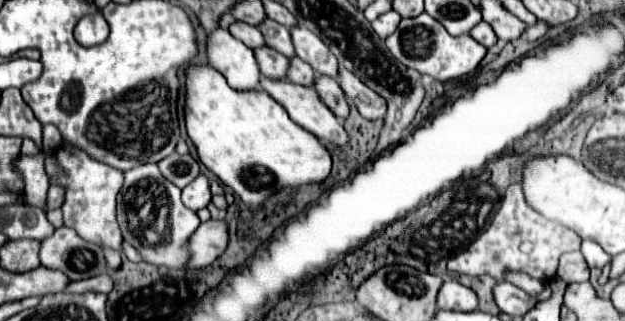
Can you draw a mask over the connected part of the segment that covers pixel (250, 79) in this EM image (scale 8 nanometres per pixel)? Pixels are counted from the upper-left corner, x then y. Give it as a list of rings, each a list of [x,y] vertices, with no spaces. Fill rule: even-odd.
[[[216,28],[206,40],[208,64],[216,68],[232,88],[236,90],[258,90],[260,68],[254,52],[236,40],[226,28]]]

